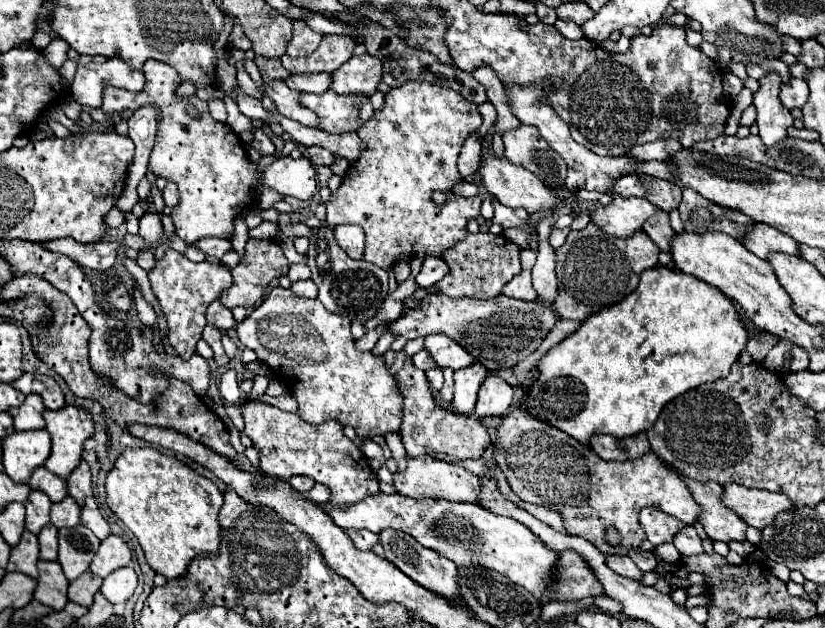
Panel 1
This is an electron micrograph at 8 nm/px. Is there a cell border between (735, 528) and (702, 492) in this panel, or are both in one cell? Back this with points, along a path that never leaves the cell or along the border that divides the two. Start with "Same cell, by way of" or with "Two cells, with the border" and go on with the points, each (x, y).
Same cell, by way of (715, 514)

